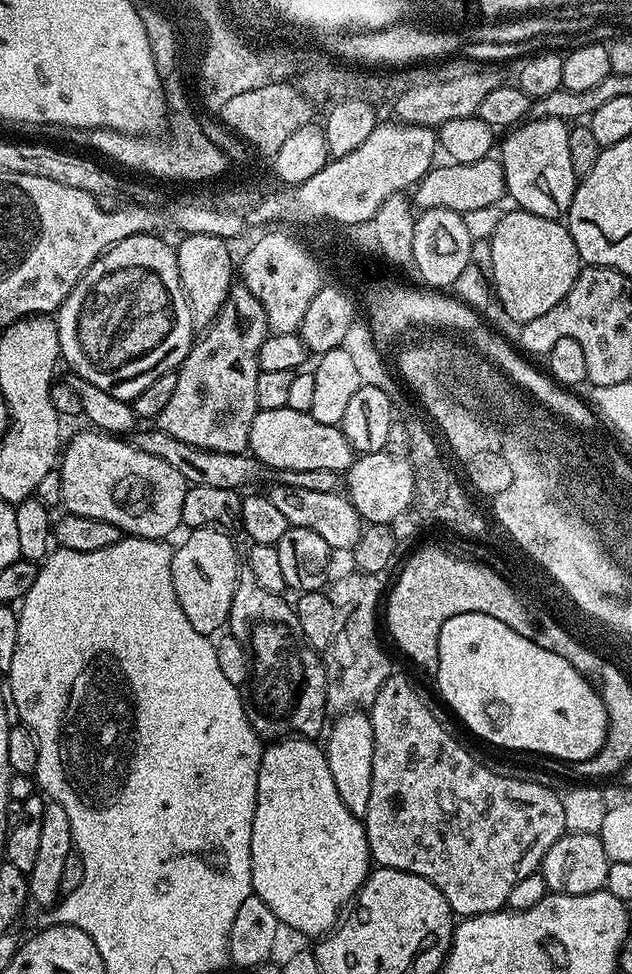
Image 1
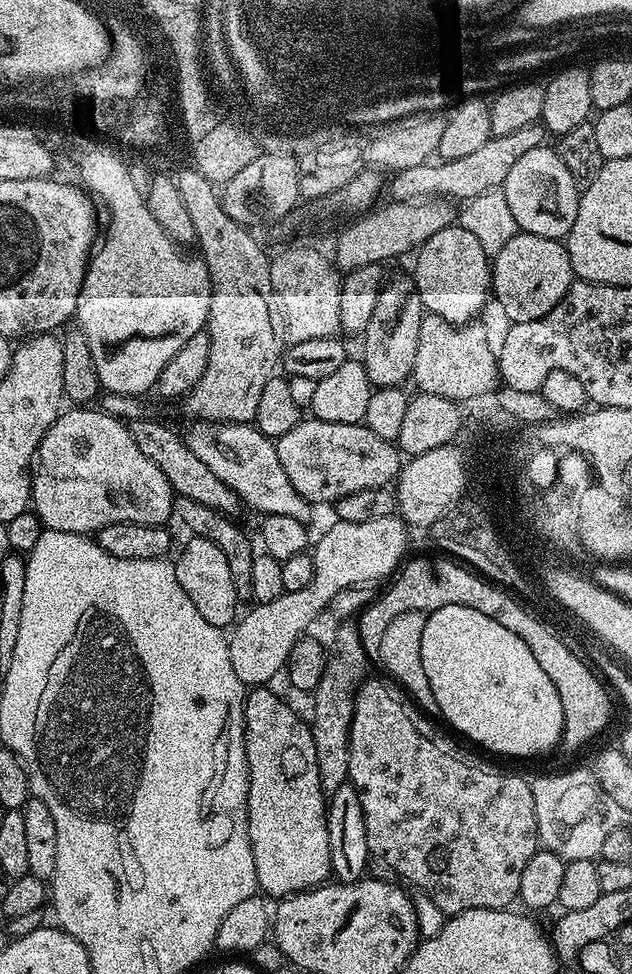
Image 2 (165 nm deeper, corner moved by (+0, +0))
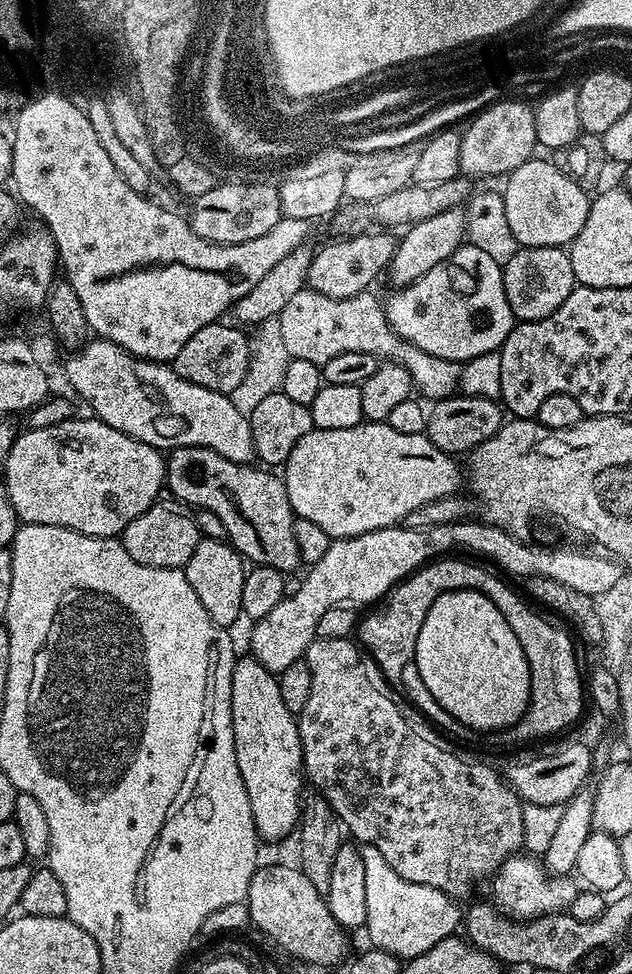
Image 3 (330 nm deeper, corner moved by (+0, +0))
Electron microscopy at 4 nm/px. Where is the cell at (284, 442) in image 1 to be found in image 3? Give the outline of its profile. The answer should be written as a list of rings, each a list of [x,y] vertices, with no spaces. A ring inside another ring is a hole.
[[[362,422],[358,426],[350,426],[350,430],[313,428],[302,438],[298,438],[298,446],[294,446],[294,450],[290,450],[290,458],[282,465],[282,479],[286,486],[286,494],[290,498],[290,506],[299,519],[306,522],[315,522],[319,528],[326,530],[326,534],[332,540],[345,540],[346,538],[354,538],[358,534],[397,527],[404,521],[406,514],[418,510],[418,506],[426,506],[426,502],[434,502],[438,498],[457,495],[461,491],[462,468],[461,465],[460,468],[456,465],[456,460],[457,457],[455,455],[438,450],[438,446],[434,446],[434,442],[430,442],[430,438],[424,432],[402,434],[400,431],[390,427],[387,422]]]

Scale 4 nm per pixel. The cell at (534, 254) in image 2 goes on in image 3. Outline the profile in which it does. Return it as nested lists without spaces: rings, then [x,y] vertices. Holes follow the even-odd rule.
[[[520,246],[514,256],[502,267],[506,302],[510,302],[513,317],[520,322],[541,320],[554,314],[554,310],[558,310],[558,306],[562,306],[562,302],[570,298],[573,288],[577,287],[572,257],[563,247]]]

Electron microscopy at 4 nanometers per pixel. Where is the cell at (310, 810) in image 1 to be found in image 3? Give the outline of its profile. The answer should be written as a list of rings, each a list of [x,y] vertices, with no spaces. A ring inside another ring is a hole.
[[[237,659],[232,666],[230,714],[234,730],[234,754],[238,758],[238,770],[246,786],[246,794],[250,798],[250,810],[254,814],[257,833],[268,840],[280,840],[291,832],[293,835],[294,829],[300,823],[302,807],[300,787],[305,787],[306,777],[302,771],[304,759],[302,758],[300,725],[294,713],[286,710],[286,702],[282,702],[282,690],[277,673],[266,670],[266,666],[262,666],[257,660]]]

